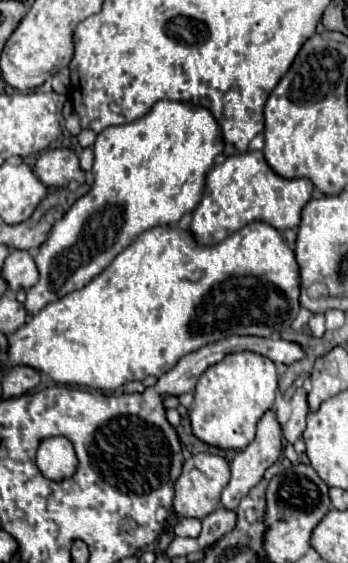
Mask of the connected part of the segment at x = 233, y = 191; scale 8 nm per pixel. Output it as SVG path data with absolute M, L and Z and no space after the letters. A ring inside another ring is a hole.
M247 151L227 157L207 173L203 199L193 211L189 233L199 245L217 245L223 241L223 233L243 229L251 221L265 221L279 231L293 229L301 221L301 209L309 201L313 185L309 179L287 181L273 173L261 151Z

